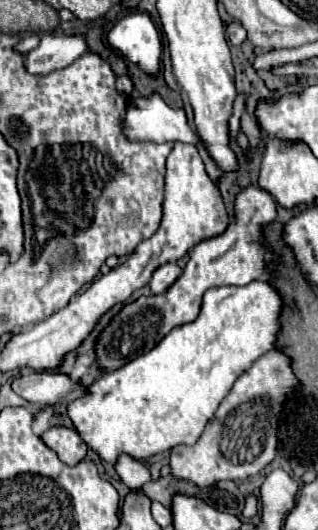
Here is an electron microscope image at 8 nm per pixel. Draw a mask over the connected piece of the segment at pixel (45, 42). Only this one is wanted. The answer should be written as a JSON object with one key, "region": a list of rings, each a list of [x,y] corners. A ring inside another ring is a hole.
{"region":[[[53,33],[43,35],[41,43],[27,53],[23,65],[31,75],[49,75],[51,71],[71,65],[77,57],[87,51],[83,35],[65,35]]]}

